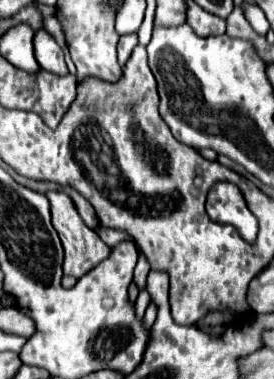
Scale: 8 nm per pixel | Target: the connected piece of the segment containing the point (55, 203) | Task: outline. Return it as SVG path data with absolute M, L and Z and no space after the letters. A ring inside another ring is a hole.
M47 192L45 194L49 204L51 204L51 216L53 216L53 226L63 242L63 250L65 250L65 262L63 262L63 272L65 276L77 276L81 278L83 274L87 274L89 270L93 270L101 260L109 258L111 248L95 234L95 230L91 230L81 216L77 216L77 208L73 208L73 200L69 200L69 196L65 196L65 192Z

